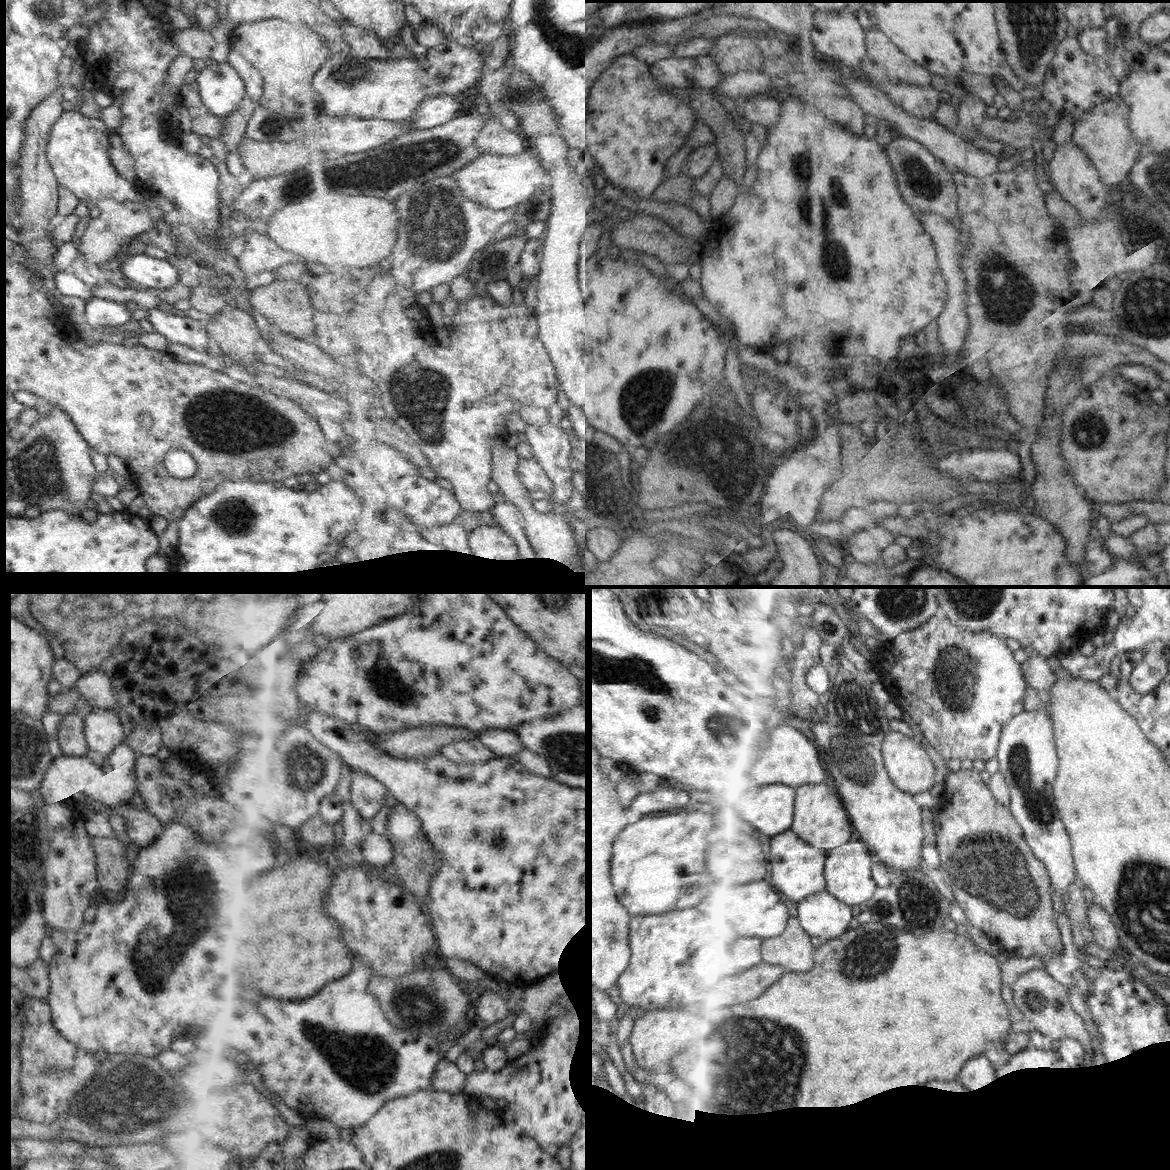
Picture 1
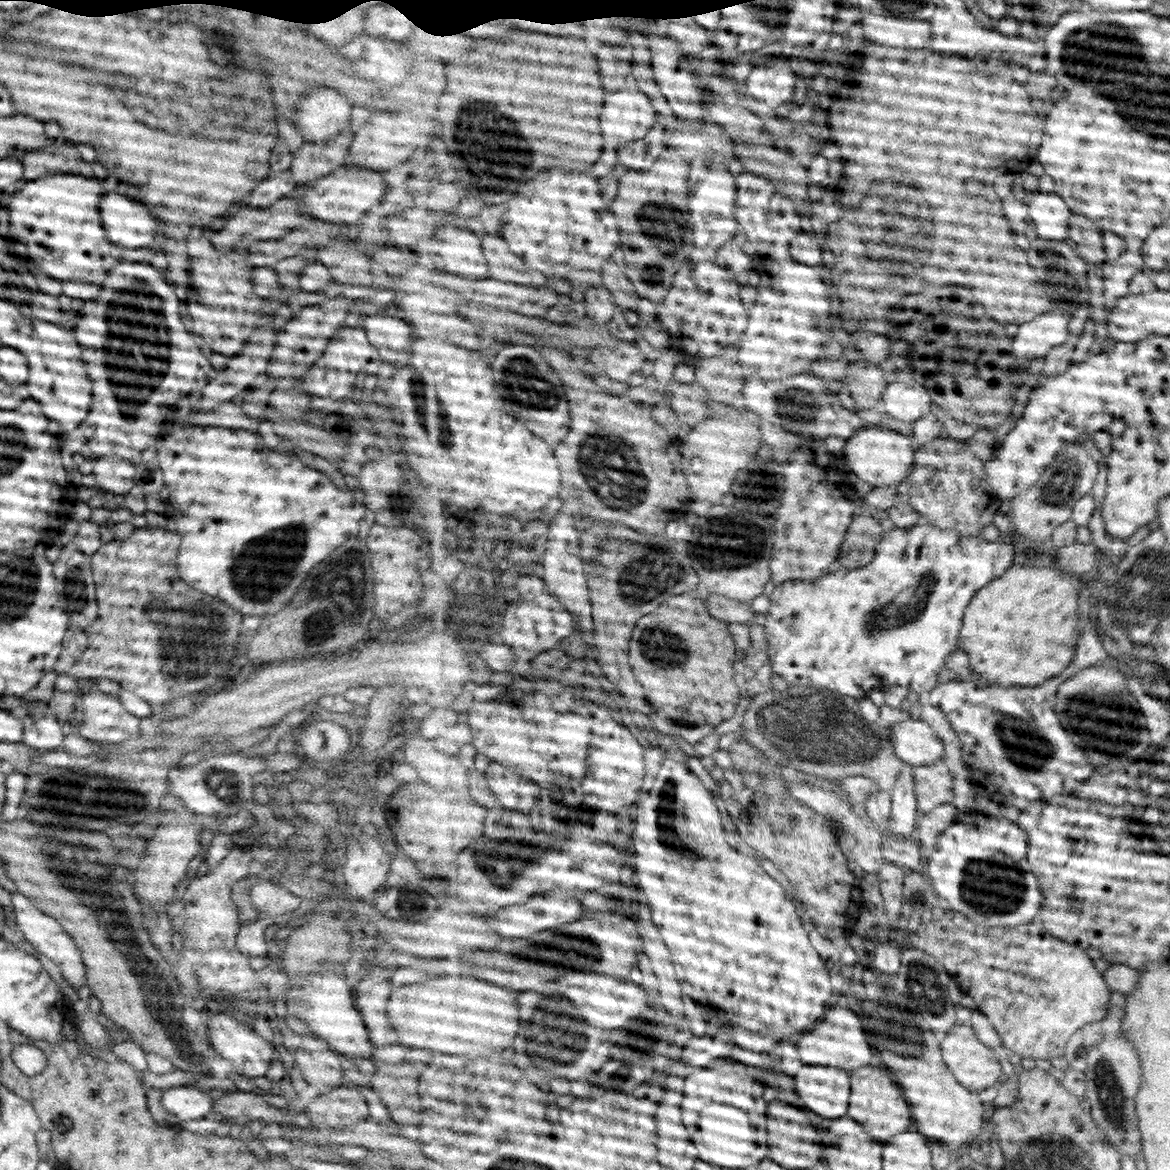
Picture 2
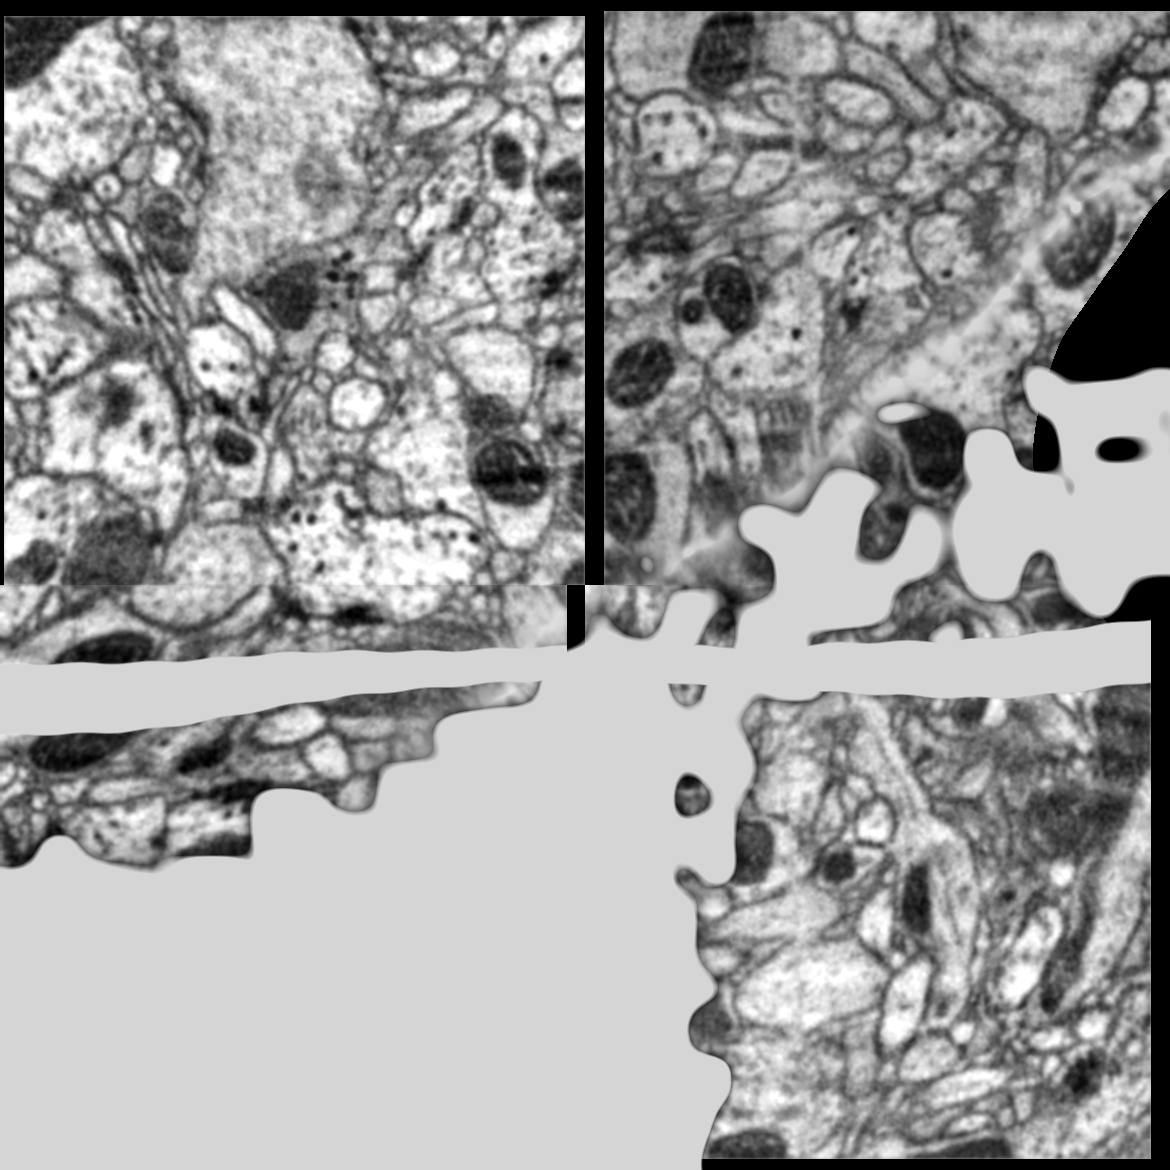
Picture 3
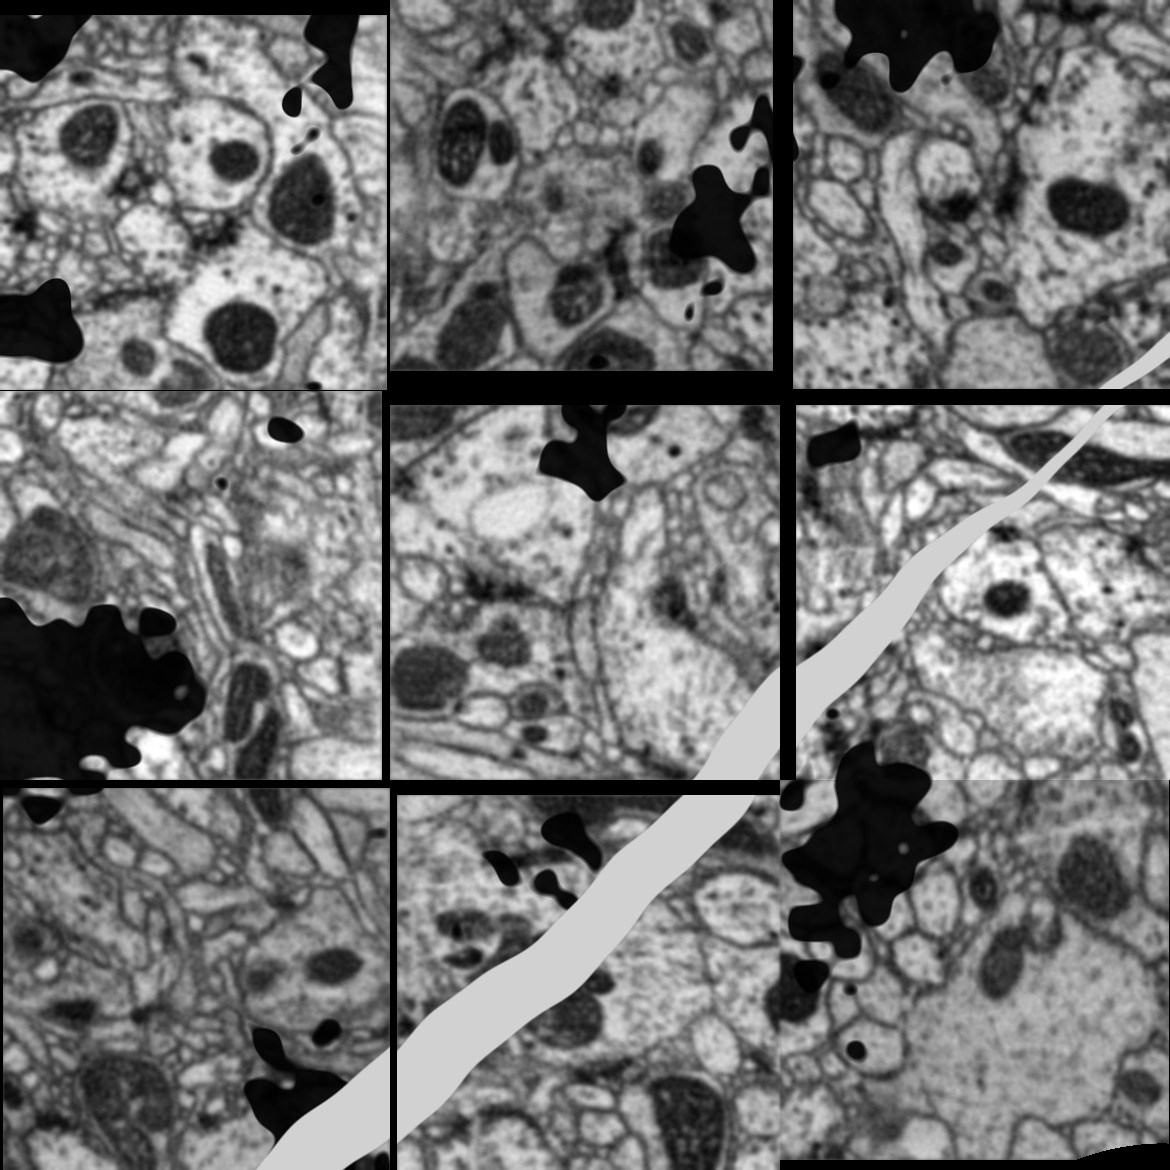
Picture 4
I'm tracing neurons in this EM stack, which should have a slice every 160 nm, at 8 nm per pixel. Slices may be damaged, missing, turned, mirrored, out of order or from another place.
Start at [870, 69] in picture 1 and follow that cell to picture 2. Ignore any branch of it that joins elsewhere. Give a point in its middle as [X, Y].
[505, 264]

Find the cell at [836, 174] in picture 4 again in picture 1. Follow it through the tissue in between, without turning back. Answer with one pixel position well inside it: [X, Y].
[104, 729]

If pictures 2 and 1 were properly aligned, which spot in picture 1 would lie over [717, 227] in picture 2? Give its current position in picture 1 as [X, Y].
[1081, 14]

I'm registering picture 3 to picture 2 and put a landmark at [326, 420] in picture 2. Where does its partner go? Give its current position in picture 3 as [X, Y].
[902, 308]

